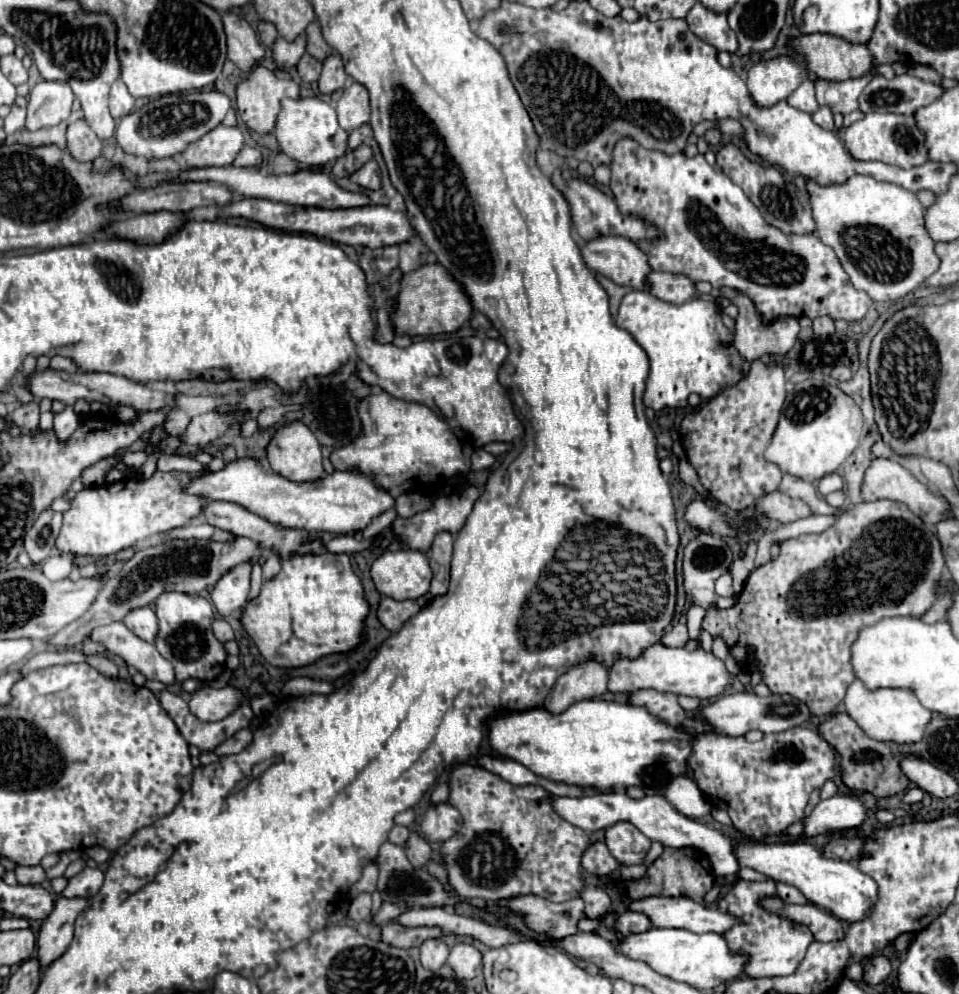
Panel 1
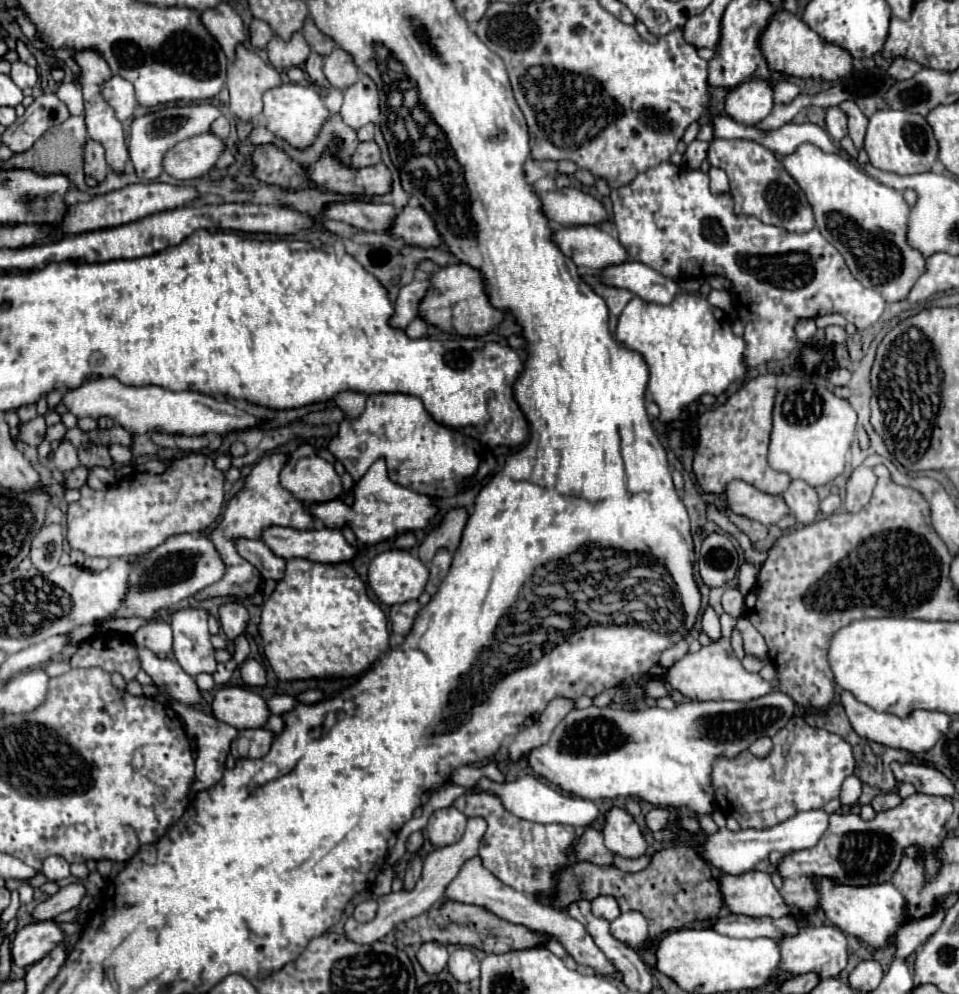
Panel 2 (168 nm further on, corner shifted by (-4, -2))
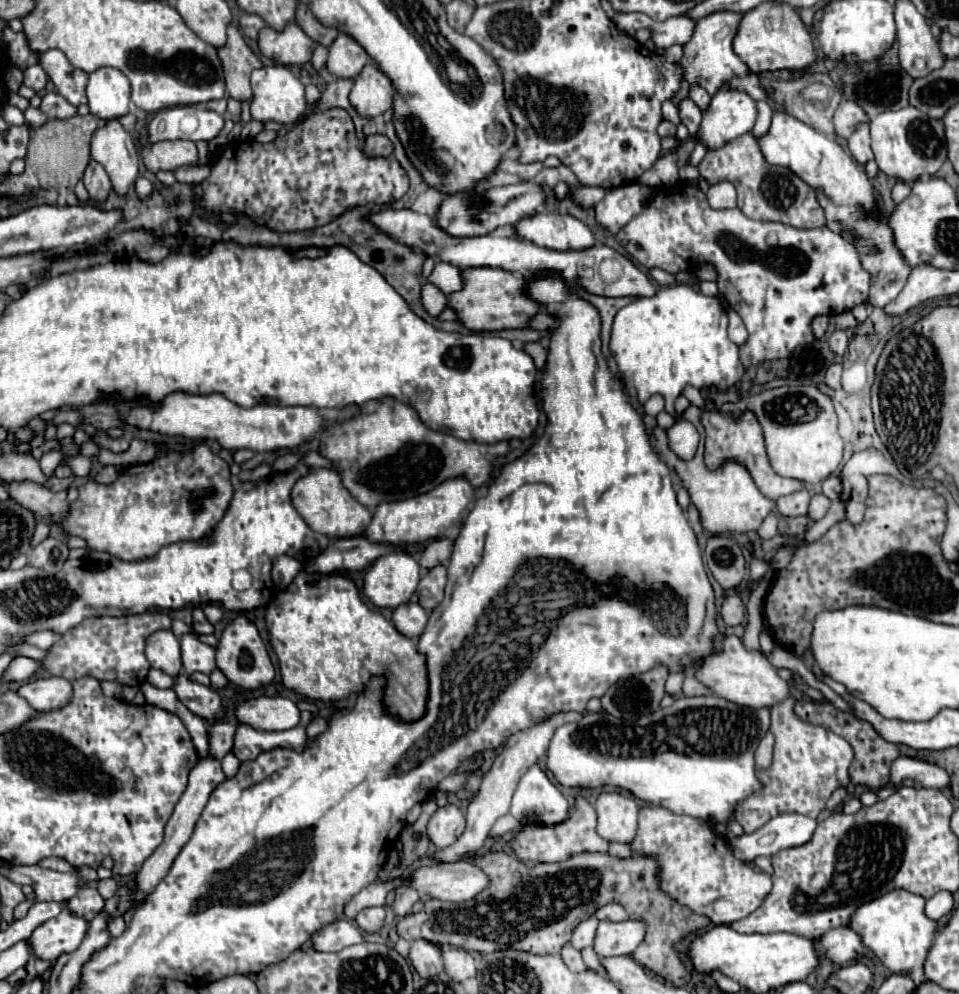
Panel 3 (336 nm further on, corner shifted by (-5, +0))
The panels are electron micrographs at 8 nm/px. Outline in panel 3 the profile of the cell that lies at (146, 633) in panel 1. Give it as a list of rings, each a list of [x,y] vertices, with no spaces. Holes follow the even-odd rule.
[[[156,630],[146,642],[146,658],[152,668],[160,668],[170,676],[182,672],[180,644],[170,630]]]

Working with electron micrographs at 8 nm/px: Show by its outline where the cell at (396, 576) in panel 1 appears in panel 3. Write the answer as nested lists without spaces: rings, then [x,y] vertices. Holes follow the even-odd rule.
[[[408,552],[380,556],[364,576],[364,594],[378,608],[396,608],[410,600],[420,582],[420,566]]]

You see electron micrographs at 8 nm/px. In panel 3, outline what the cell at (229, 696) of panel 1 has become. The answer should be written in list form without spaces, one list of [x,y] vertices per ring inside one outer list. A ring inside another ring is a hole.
[[[258,696],[238,704],[236,718],[256,730],[288,730],[300,722],[300,710],[288,698]]]

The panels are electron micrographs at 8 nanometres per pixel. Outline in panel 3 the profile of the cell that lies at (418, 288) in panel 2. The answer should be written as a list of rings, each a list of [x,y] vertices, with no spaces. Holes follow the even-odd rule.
[[[438,262],[434,272],[428,276],[430,284],[434,284],[436,288],[440,288],[440,292],[444,292],[446,296],[460,290],[462,288],[462,276],[460,276],[460,268],[448,264],[448,262]]]

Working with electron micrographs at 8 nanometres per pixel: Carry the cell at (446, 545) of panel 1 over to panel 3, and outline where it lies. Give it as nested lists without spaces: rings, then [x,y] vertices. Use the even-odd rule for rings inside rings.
[[[442,564],[430,568],[420,580],[418,596],[420,596],[420,606],[424,606],[426,612],[432,612],[432,608],[440,604],[444,596],[444,584],[446,584],[446,566]]]

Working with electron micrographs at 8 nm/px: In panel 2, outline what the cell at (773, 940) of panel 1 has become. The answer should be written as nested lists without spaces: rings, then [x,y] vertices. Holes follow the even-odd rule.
[[[805,926],[797,936],[781,940],[779,946],[781,946],[781,970],[791,974],[815,972],[819,974],[819,978],[831,978],[837,976],[847,966],[849,958],[847,936],[833,926]]]

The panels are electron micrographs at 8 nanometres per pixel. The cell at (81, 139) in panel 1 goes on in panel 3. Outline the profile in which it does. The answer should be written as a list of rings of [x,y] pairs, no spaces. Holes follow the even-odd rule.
[[[90,160],[90,164],[88,164],[82,180],[84,180],[84,184],[86,184],[92,200],[98,200],[98,202],[106,200],[112,184],[110,184],[110,178],[108,178],[108,174],[106,174],[106,170],[104,170],[102,164],[98,164],[96,160]]]

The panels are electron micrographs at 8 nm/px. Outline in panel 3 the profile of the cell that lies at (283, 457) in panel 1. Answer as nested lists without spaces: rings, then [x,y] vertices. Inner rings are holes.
[[[312,468],[306,476],[296,480],[292,486],[292,504],[312,530],[322,532],[328,538],[362,534],[370,522],[370,512],[352,498],[352,494],[342,486],[340,476],[326,468]]]

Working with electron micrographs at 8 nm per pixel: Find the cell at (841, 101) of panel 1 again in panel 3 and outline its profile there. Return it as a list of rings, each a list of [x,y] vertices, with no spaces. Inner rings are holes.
[[[860,122],[860,124],[858,124],[858,128],[856,128],[856,130],[852,132],[852,136],[848,138],[848,148],[850,148],[850,154],[852,154],[860,164],[866,164],[866,160],[872,158],[868,122]]]

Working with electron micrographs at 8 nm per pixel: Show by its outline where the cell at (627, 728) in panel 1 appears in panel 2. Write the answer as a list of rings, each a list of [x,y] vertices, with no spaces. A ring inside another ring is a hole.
[[[775,690],[763,698],[755,698],[751,702],[681,702],[673,710],[663,708],[647,708],[639,712],[617,710],[617,708],[597,708],[589,706],[585,710],[571,710],[563,722],[555,728],[549,744],[535,748],[529,754],[529,766],[543,776],[547,782],[559,786],[563,792],[599,800],[599,798],[615,798],[615,796],[631,796],[649,802],[659,808],[687,808],[697,816],[713,814],[715,790],[711,782],[713,762],[717,758],[735,758],[745,752],[751,742],[761,736],[775,736],[789,718],[793,716],[795,702]]]

